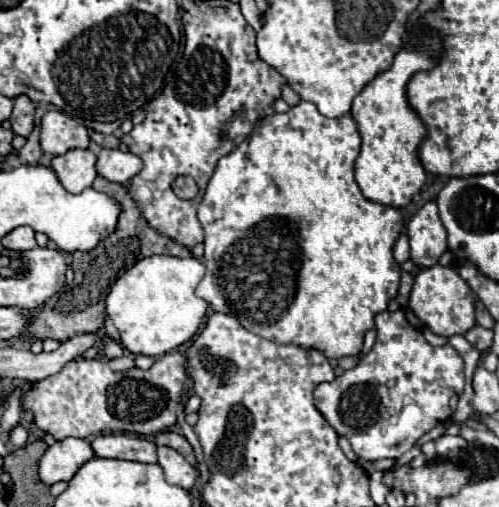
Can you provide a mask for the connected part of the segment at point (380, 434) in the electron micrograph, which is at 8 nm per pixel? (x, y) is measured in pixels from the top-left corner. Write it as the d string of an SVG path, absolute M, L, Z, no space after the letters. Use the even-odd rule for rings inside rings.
M405 310L397 312L381 312L375 316L375 330L377 338L367 356L359 360L359 364L333 382L323 382L315 388L315 408L325 416L325 420L337 430L339 436L345 436L357 456L365 462L375 462L383 458L399 458L407 450L415 446L415 442L427 434L439 422L447 422L451 418L451 398L463 392L465 374L463 374L463 360L457 350L449 344L445 346L431 346L425 336L413 328L407 318ZM405 396L411 396L411 418L397 418L403 410Z

